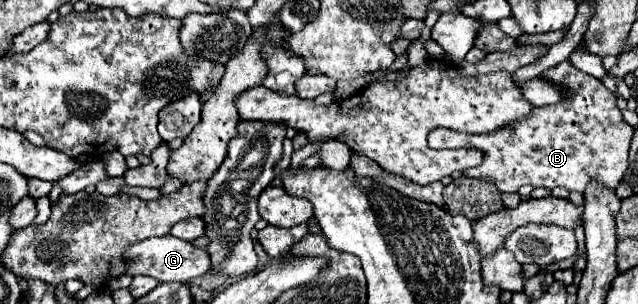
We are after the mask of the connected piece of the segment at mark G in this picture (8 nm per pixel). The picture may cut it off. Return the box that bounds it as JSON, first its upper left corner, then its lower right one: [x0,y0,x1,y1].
[125,234,211,284]

